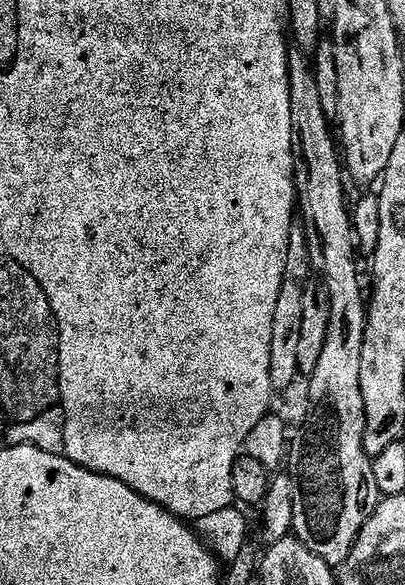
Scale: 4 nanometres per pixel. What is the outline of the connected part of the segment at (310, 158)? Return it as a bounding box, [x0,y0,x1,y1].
[289,52,382,568]

